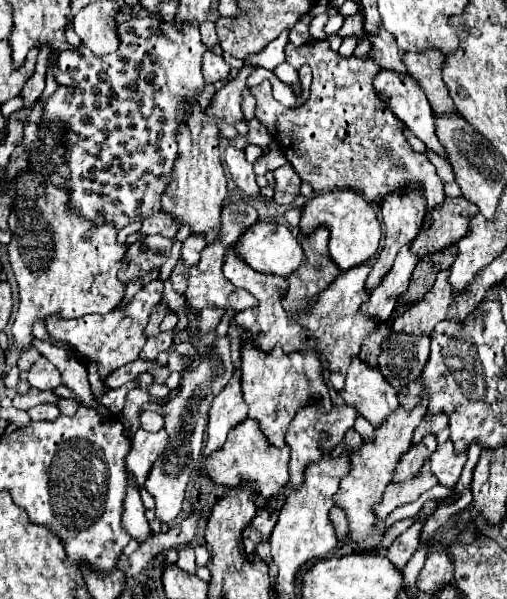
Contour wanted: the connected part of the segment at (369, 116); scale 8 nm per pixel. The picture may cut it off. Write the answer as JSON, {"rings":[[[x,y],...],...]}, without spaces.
{"rings":[[[309,40],[303,46],[287,44],[285,48],[287,62],[293,68],[309,64],[313,70],[313,84],[309,100],[297,108],[285,108],[271,94],[271,82],[265,80],[259,86],[251,88],[251,94],[257,100],[255,116],[269,128],[269,132],[279,140],[285,158],[293,164],[301,180],[309,182],[315,192],[329,192],[337,188],[363,190],[363,196],[369,202],[381,204],[391,190],[411,190],[407,182],[419,182],[423,198],[429,206],[439,206],[445,198],[443,182],[435,172],[435,166],[427,156],[413,152],[403,134],[405,124],[399,120],[399,184],[369,184],[373,166],[381,170],[387,164],[393,148],[393,130],[391,122],[385,118],[395,118],[389,106],[381,100],[379,92],[373,86],[375,74],[381,72],[379,66],[371,60],[359,60],[355,56],[343,58],[339,52],[333,52],[327,40]]]}

